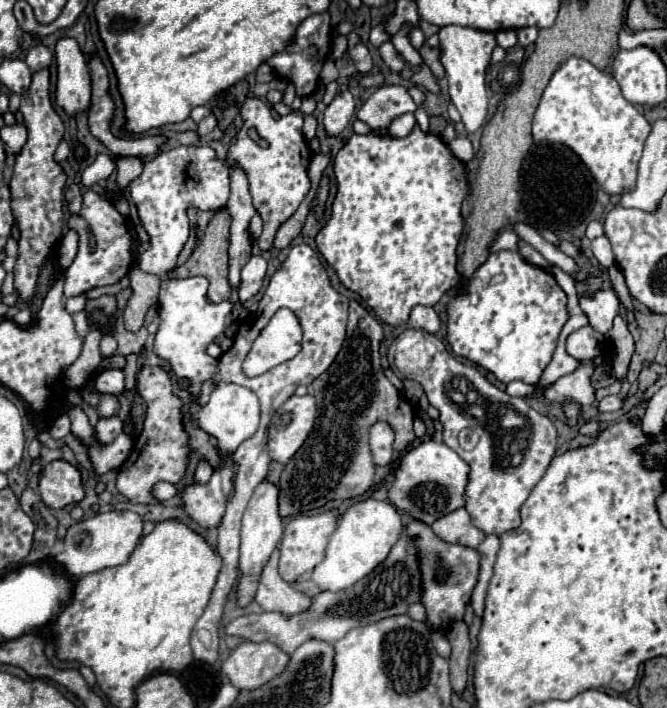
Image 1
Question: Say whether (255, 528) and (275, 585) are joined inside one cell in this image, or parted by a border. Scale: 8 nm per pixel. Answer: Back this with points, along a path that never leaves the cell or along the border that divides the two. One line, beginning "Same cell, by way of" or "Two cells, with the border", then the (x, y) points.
Two cells, with the border (254, 605), (259, 580), (262, 576), (264, 567), (266, 567), (266, 565), (268, 564), (268, 561), (270, 560), (272, 553), (278, 548)

